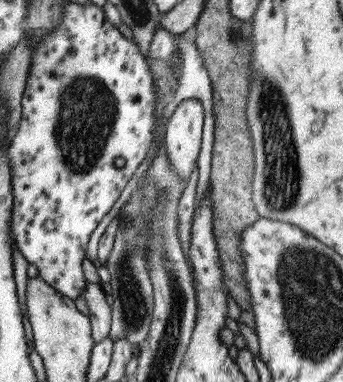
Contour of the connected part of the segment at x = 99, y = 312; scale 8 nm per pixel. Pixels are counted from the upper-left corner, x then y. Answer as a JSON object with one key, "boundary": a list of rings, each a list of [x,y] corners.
{"boundary":[[[85,283],[81,297],[87,306],[87,317],[91,326],[91,337],[94,343],[100,342],[109,333],[111,310],[106,294],[96,283]]]}

